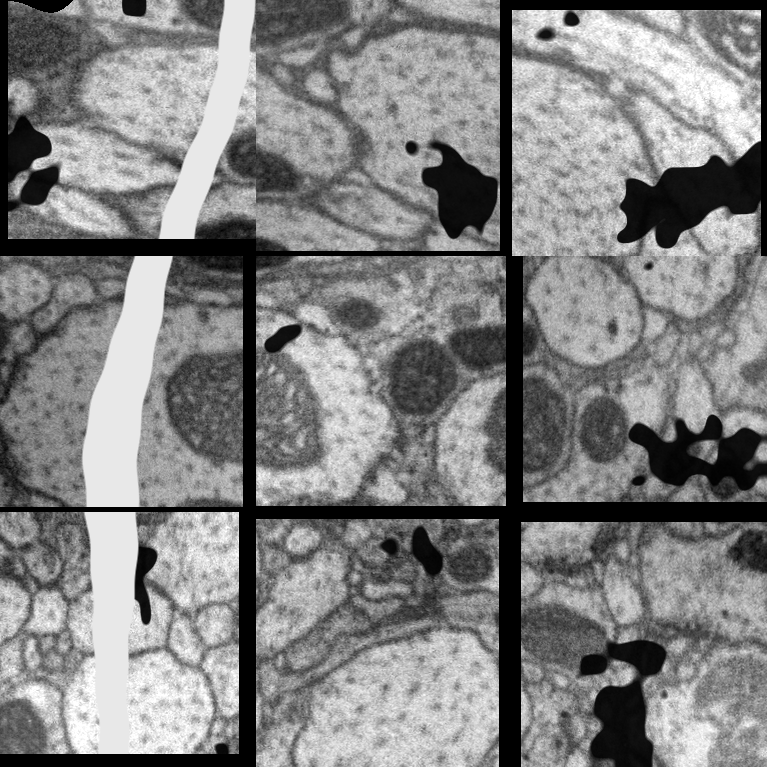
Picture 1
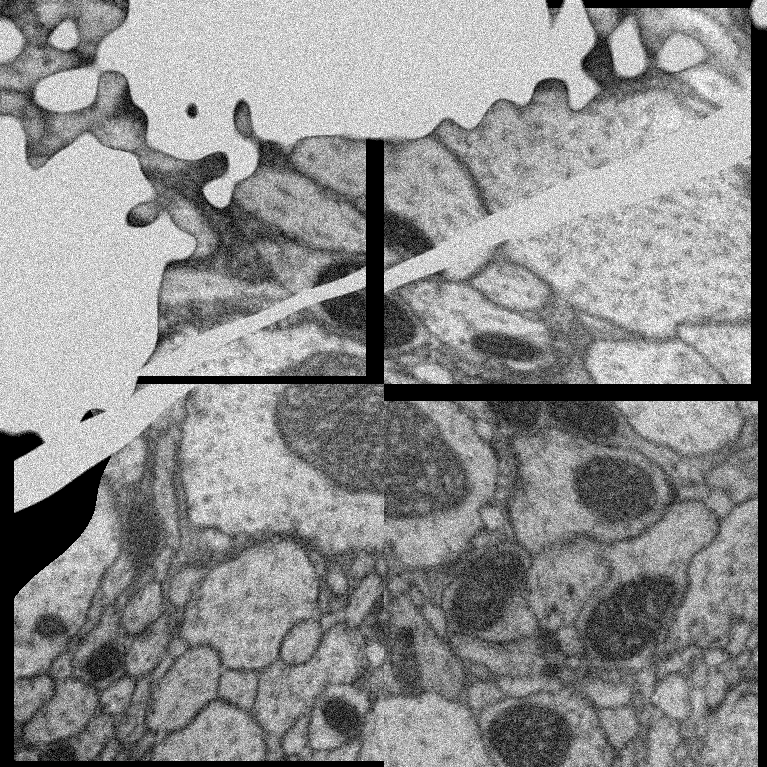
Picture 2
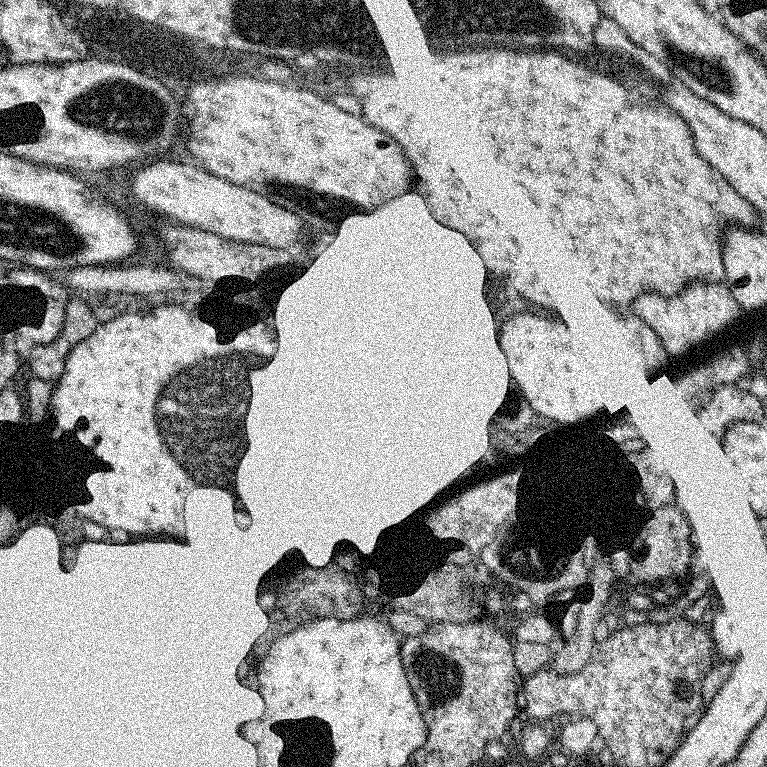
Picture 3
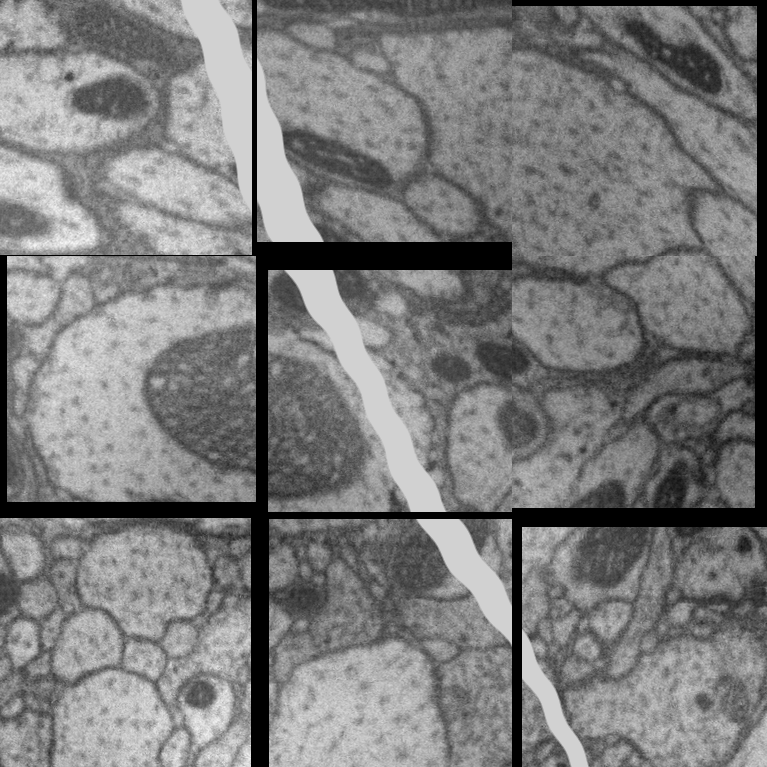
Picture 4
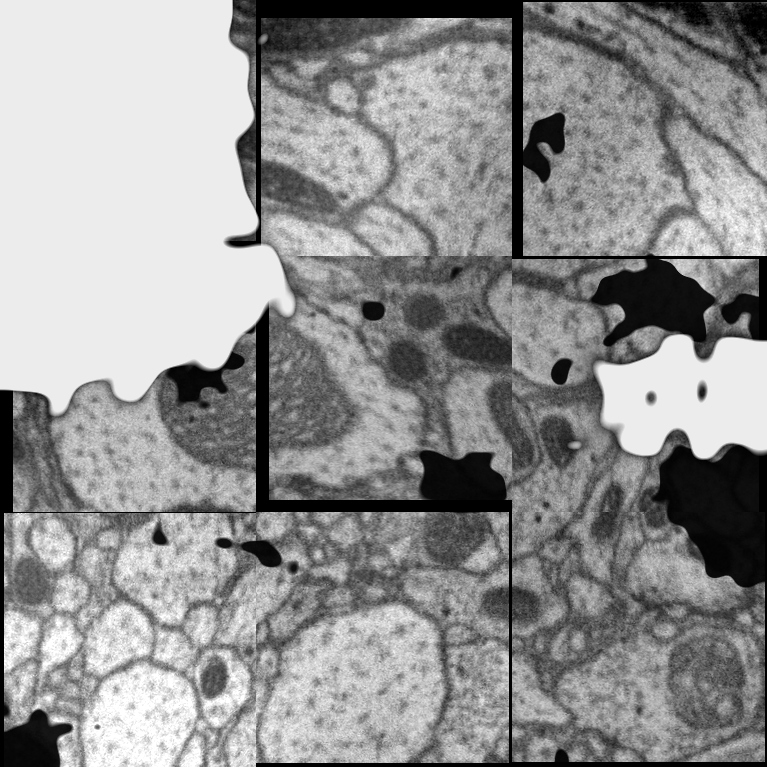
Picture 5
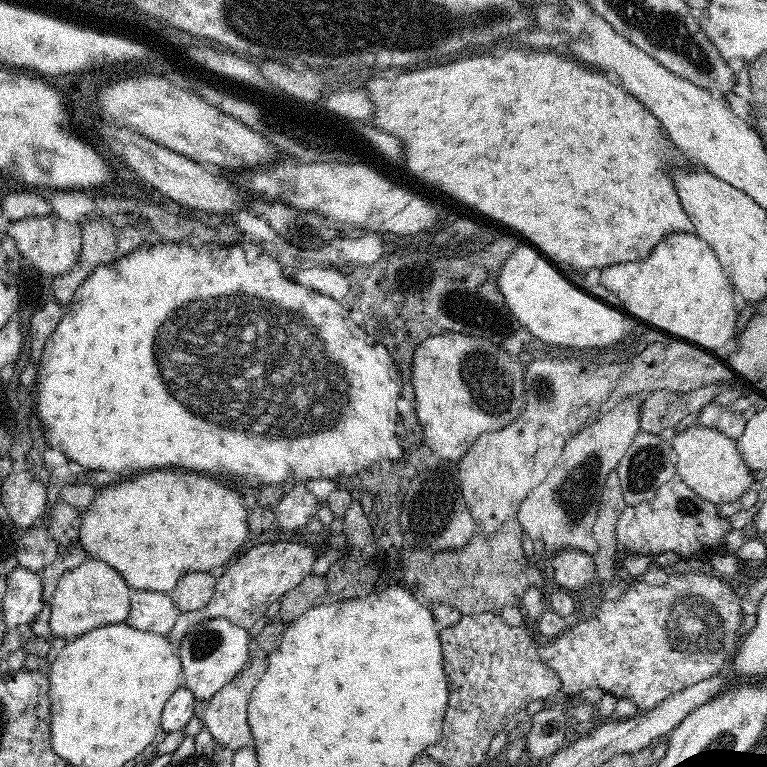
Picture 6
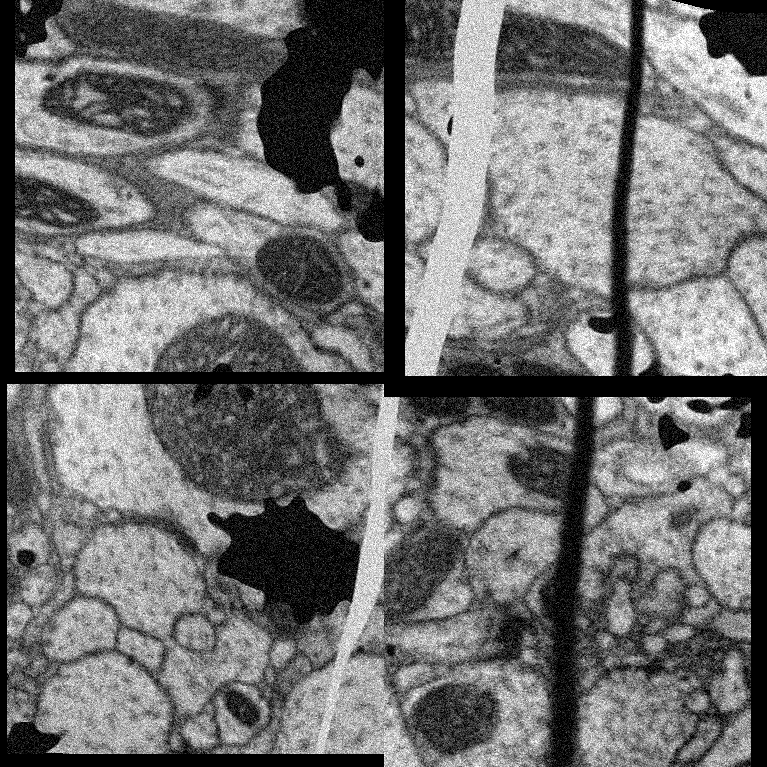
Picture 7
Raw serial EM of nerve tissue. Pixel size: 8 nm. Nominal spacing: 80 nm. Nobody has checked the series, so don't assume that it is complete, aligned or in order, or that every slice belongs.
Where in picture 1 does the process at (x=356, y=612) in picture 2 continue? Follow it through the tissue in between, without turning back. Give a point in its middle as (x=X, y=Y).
(x=304, y=539)

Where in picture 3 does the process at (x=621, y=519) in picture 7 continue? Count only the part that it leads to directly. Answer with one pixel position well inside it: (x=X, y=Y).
(x=655, y=471)

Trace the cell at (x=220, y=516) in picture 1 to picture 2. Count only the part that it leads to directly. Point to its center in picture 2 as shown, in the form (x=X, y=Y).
(x=254, y=600)

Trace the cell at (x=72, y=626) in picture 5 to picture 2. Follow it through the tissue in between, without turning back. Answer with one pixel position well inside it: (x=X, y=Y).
(x=116, y=699)

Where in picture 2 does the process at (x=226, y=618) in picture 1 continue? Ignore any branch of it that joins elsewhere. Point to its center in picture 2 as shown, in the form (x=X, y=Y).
(x=299, y=645)

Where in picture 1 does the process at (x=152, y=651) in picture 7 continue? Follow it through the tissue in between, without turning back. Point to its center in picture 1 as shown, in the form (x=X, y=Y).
(x=183, y=640)

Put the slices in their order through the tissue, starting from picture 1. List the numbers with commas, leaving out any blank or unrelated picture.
1, 5, 6, 4, 3, 7, 2

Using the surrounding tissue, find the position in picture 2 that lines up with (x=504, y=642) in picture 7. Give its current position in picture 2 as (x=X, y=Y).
(x=569, y=669)

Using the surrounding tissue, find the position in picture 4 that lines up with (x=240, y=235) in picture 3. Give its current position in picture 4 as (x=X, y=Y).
(x=230, y=224)

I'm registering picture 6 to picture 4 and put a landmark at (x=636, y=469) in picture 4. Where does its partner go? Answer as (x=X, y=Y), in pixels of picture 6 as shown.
(x=606, y=452)

